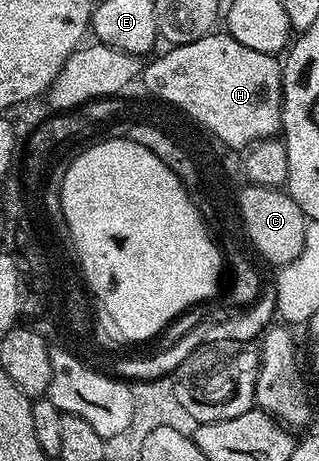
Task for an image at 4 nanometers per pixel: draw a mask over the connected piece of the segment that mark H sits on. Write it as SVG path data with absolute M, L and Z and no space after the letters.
M214 30L198 42L177 44L164 51L168 52L157 60L147 61L142 72L142 81L160 99L157 101L179 109L205 133L239 150L281 131L284 69L273 53L250 50L224 30Z

